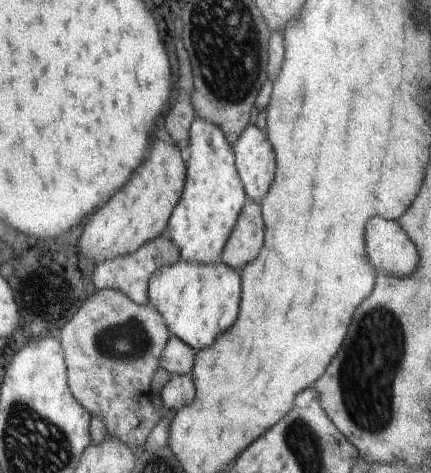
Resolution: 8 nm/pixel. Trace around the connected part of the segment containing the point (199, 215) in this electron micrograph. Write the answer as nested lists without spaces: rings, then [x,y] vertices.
[[[196,117],[190,125],[189,143],[184,190],[173,208],[166,234],[177,246],[181,260],[195,264],[219,264],[248,197],[236,168],[232,145],[219,126]]]

